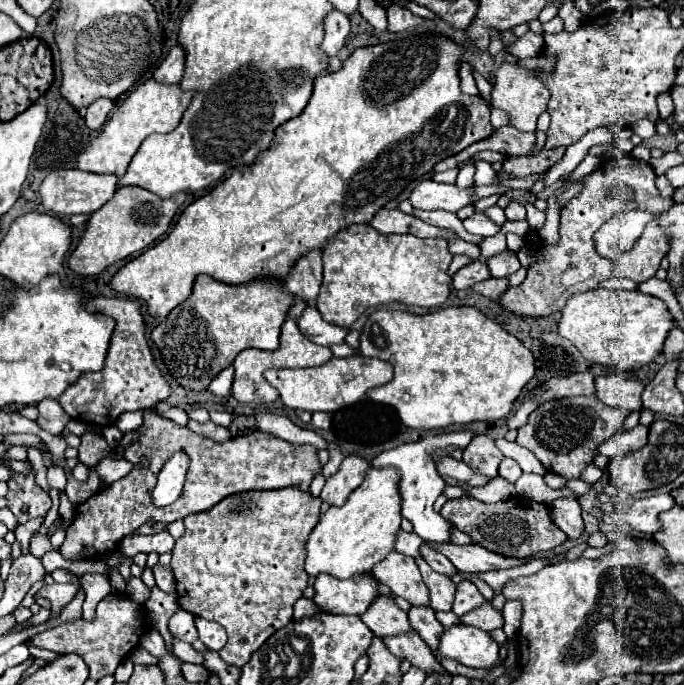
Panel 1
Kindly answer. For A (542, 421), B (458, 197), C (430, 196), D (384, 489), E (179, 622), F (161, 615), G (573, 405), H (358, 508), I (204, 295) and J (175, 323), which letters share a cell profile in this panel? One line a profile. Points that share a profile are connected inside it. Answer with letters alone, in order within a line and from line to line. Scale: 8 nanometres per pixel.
A G
B C
D H
E
F
I J

